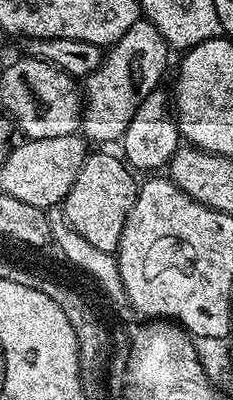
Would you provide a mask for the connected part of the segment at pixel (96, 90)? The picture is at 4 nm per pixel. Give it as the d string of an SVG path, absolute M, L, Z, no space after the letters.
M138 18L135 26L123 34L104 53L101 65L83 80L83 111L80 131L86 141L98 140L98 145L109 146L109 143L120 141L124 136L135 110L147 98L147 94L158 91L161 79L165 76L165 67L169 64L171 49L169 43L155 30L153 23Z

